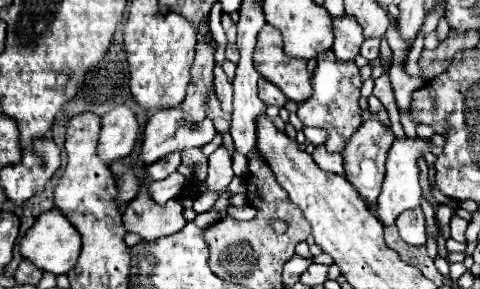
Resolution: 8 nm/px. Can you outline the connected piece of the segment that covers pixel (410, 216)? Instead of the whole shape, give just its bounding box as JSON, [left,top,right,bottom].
[396,208,426,246]

